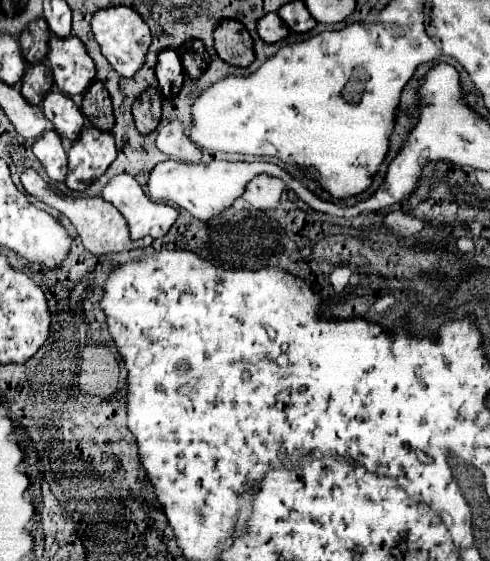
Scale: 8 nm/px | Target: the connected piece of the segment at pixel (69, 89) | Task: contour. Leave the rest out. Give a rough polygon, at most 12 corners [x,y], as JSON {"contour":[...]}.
{"contour":[[52,36],[48,62],[58,90],[84,94],[96,66],[74,36]]}

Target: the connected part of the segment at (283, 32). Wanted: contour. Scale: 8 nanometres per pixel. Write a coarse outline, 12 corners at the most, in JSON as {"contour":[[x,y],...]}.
{"contour":[[278,14],[258,22],[258,36],[268,44],[280,42],[290,28]]}

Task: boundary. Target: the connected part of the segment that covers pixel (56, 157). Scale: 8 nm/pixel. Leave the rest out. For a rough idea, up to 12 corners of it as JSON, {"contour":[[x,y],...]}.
{"contour":[[54,130],[32,150],[50,180],[66,180],[68,158]]}

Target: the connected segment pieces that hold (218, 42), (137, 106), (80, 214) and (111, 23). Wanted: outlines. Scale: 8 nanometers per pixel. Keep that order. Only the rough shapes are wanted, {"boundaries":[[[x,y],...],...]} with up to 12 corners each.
{"boundaries":[[[236,20],[214,32],[218,56],[238,68],[254,62],[254,44]],[[148,88],[132,106],[140,134],[156,130],[162,98]],[[36,170],[26,194],[62,212],[96,256],[148,248],[104,198],[56,194]],[[128,6],[94,14],[104,58],[124,78],[146,62],[148,24]]]}

